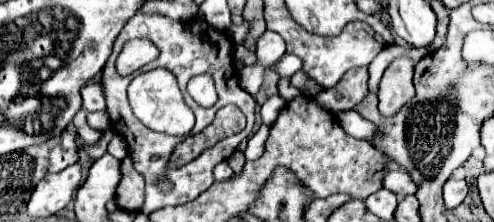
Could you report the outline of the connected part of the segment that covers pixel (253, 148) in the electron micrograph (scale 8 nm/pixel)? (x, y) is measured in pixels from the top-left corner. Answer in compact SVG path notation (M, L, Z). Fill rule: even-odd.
M262 123L260 129L258 129L258 133L254 133L250 137L250 141L248 141L248 147L244 151L246 159L258 159L258 157L262 157L264 147L266 147L266 139L268 139L268 133L270 133L270 127L266 123Z

